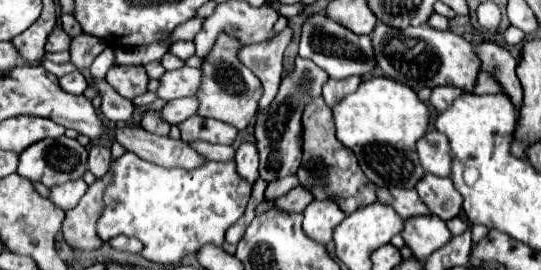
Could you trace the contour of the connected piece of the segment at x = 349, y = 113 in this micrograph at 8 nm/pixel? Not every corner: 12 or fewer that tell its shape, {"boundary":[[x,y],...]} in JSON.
{"boundary":[[386,76],[332,112],[336,136],[376,186],[424,178],[414,148],[430,110]]}

